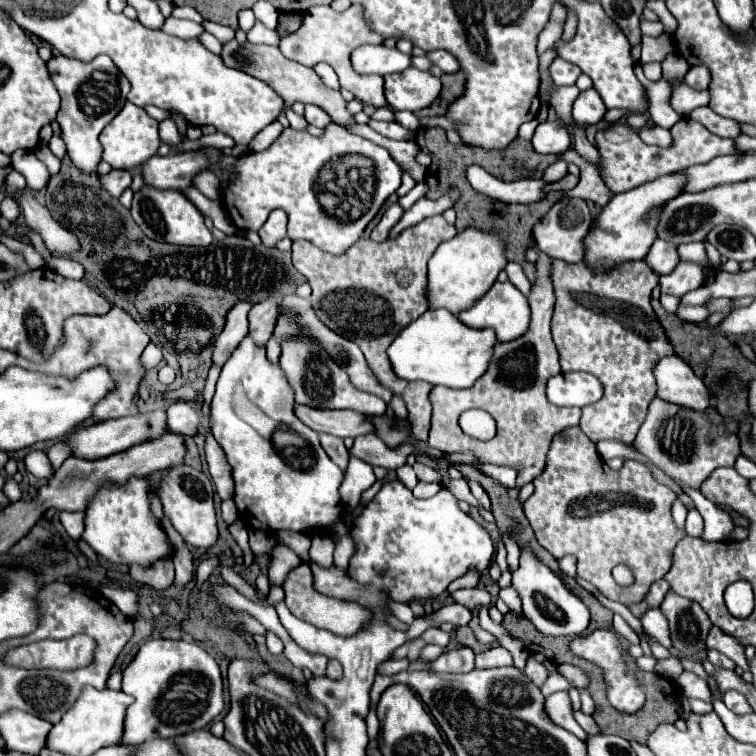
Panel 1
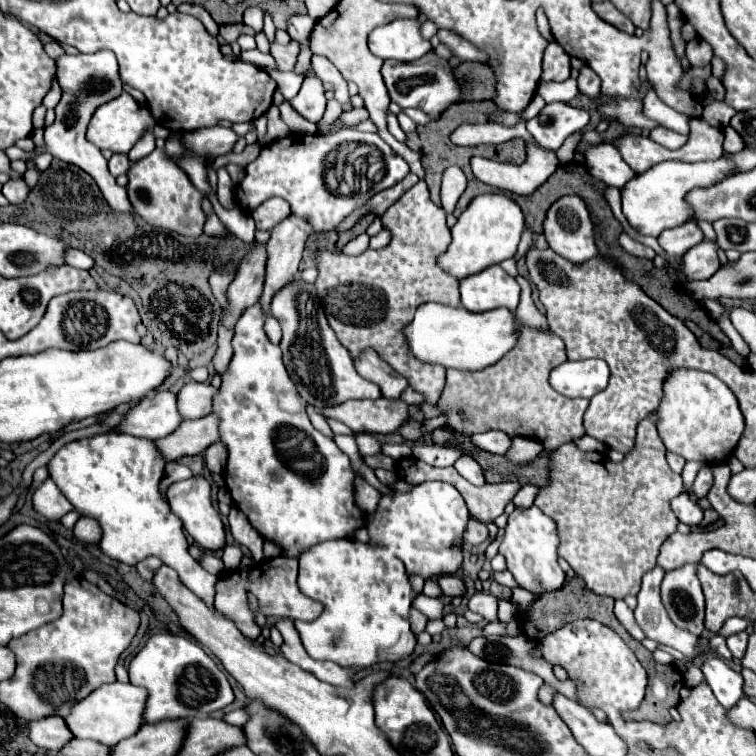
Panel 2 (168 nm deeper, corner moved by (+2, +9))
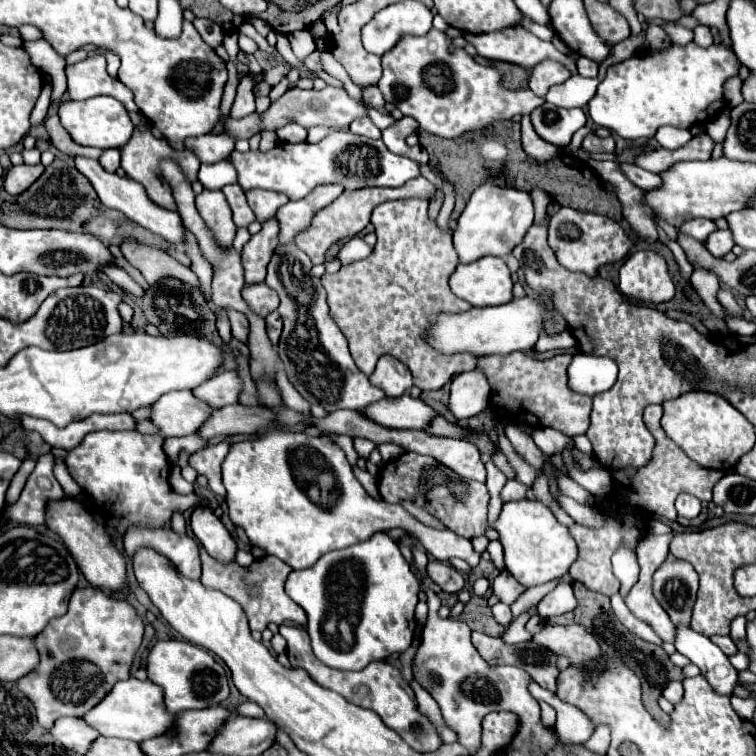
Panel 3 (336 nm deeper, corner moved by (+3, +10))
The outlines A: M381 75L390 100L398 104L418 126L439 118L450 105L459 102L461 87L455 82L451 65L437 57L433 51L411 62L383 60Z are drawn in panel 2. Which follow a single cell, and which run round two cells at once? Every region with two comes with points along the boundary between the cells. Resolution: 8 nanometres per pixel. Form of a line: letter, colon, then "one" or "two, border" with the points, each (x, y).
A: two, border (402, 109), (418, 107), (432, 118)

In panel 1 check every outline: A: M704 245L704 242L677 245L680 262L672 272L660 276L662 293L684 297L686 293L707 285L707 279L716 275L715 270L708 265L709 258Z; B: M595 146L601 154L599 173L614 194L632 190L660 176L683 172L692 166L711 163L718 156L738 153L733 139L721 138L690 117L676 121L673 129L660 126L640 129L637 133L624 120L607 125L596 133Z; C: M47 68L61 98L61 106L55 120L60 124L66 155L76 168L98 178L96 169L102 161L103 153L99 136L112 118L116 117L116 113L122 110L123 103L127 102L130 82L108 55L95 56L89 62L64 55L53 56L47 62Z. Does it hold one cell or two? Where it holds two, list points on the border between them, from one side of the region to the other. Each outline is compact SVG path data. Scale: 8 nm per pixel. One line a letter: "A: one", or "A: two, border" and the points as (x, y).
A: two, border (680, 261), (695, 261), (708, 267)
B: two, border (671, 129), (672, 142), (667, 147), (647, 144), (639, 136), (639, 133)
C: one

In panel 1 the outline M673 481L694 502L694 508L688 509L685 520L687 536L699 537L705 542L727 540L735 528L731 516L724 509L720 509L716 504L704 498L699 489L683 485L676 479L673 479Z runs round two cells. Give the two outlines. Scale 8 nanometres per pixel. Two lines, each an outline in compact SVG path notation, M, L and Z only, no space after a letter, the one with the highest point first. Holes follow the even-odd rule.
M673 479L673 481L683 489L684 494L691 498L696 510L701 512L705 527L699 539L705 540L705 542L722 542L727 540L735 528L731 516L724 509L720 509L716 504L704 498L699 489L683 485L676 479Z
M696 508L688 509L687 517L685 520L685 532L687 536L699 537L704 530L705 522Z

